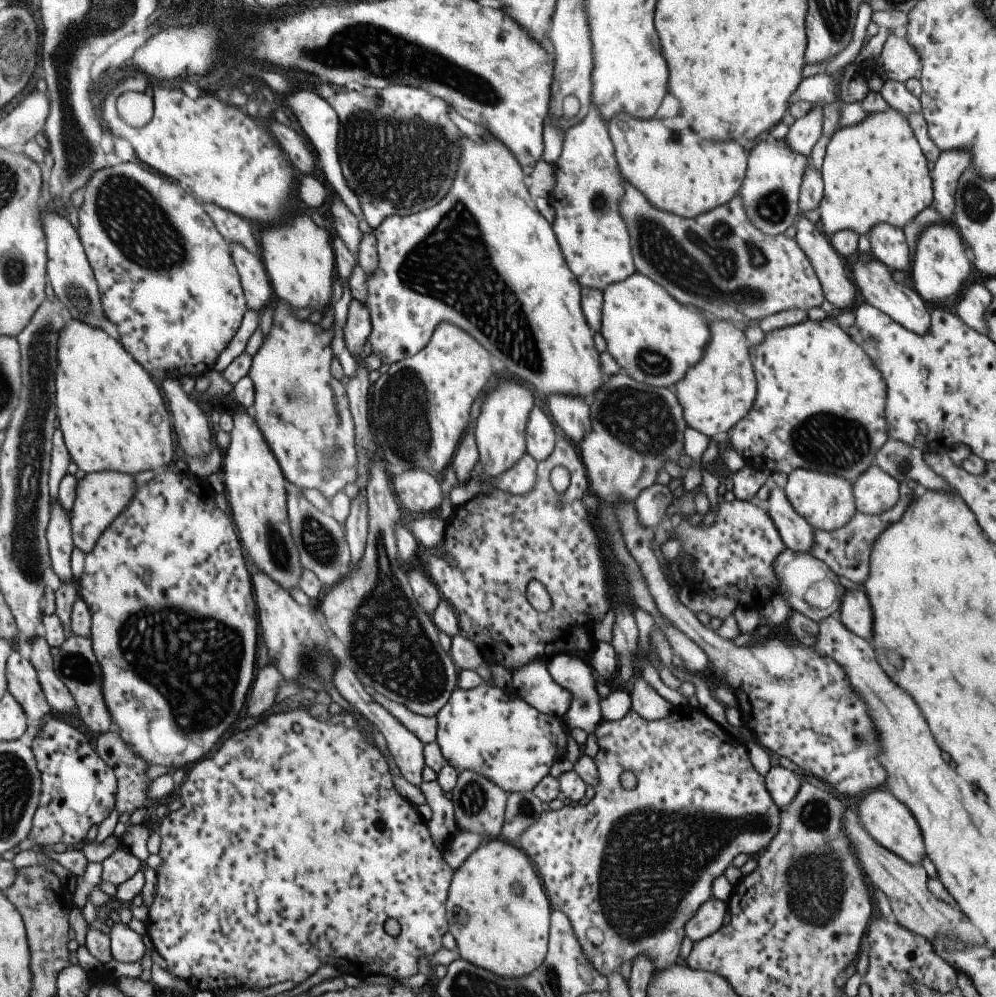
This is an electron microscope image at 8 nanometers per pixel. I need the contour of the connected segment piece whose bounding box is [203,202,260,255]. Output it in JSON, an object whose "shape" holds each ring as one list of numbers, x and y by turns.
{"shape":[[203,204,203,210,209,214,209,218,213,221,217,232,228,242,235,242,239,246,245,246,245,250,249,250,251,254,259,255,260,248,258,242,255,241,255,232,253,228,247,224,247,220,243,220,237,214,229,214,217,206,211,204]]}

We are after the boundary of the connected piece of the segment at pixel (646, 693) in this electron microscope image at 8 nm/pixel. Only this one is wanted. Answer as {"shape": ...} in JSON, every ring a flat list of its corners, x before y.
{"shape":[[638,674,631,684,633,688,629,695,630,708,633,708,643,720,661,720,663,716,669,714,673,706,665,701,649,684,645,684]]}

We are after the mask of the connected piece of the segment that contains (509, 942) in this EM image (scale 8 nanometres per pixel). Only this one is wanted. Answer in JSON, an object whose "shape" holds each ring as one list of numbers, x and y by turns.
{"shape":[[500,837,481,843,454,870,445,898,445,918,461,959,501,978,523,978,543,962,548,942,550,902,528,856]]}

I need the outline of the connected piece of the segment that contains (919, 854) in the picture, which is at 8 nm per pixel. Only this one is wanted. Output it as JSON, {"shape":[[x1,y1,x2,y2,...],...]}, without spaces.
{"shape":[[869,790,861,797,856,814,865,832,869,834,878,845,883,846,885,850,891,851,891,854,895,854,895,856,898,856,903,862,917,865,925,858,921,834,919,834,919,828,917,828,917,824,915,824,915,820,913,820,913,816,911,816,909,810,907,810,899,800,895,800,889,792,883,792,883,790,873,790,873,792,871,792,871,790]]}

